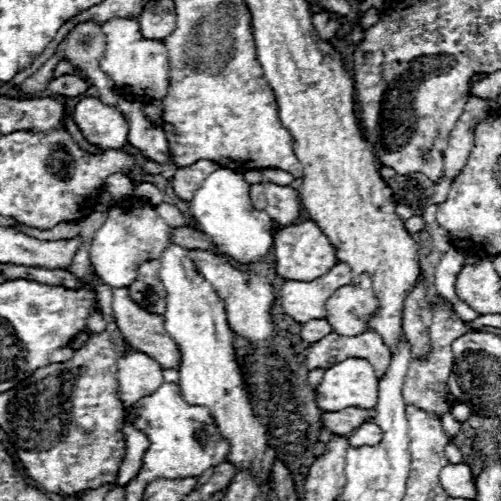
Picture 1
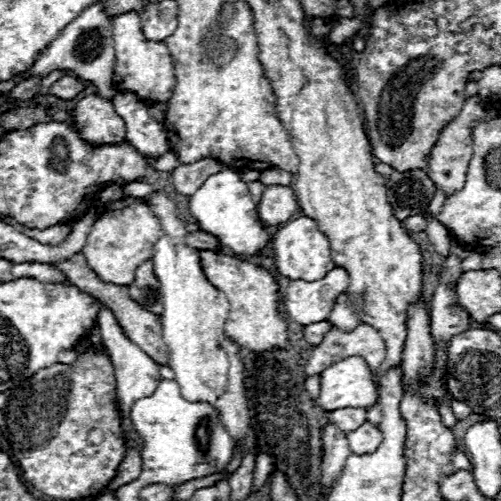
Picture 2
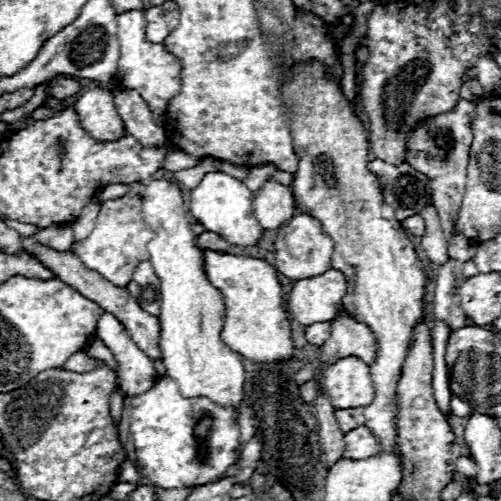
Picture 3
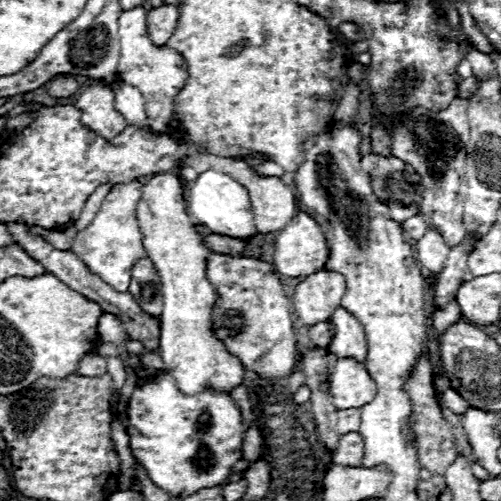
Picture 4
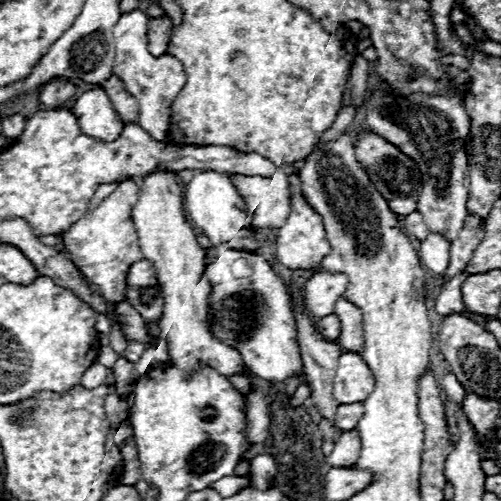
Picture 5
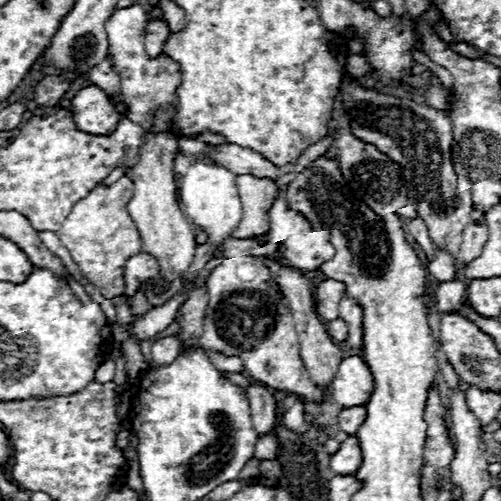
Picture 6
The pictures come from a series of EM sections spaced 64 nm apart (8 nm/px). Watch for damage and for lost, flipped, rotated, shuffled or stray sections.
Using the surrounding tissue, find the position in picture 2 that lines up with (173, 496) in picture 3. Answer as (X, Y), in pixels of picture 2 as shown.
(173, 496)

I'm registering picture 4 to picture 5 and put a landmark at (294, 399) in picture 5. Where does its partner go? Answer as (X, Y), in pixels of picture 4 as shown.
(291, 405)

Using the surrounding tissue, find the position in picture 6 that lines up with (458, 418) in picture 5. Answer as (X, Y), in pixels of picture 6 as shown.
(463, 421)

